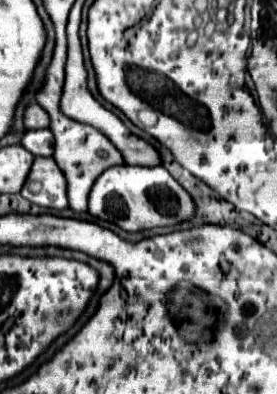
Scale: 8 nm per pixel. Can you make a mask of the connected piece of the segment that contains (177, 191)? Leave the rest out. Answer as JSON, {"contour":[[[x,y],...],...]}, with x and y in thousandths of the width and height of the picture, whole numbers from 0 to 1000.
{"contour":[[[397,421],[361,442],[318,492],[318,538],[368,558],[412,563],[448,584],[534,584],[563,574],[628,574],[700,548],[686,492],[585,421]]]}

